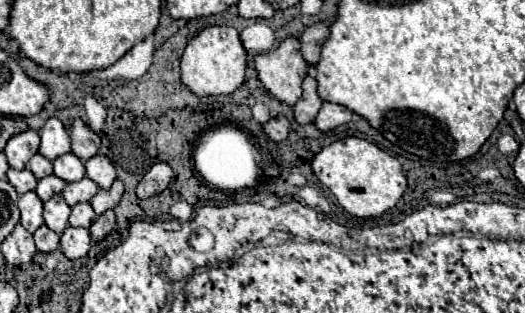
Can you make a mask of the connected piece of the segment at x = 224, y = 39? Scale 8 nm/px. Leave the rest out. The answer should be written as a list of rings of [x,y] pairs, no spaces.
[[[212,25],[200,31],[186,47],[180,59],[182,83],[196,95],[230,95],[234,93],[246,77],[246,49],[242,45],[240,33],[234,27]]]

